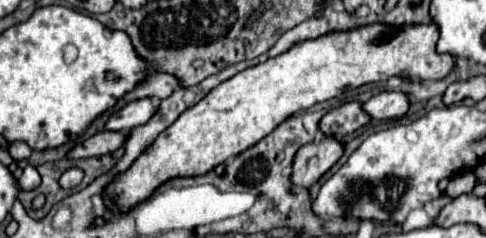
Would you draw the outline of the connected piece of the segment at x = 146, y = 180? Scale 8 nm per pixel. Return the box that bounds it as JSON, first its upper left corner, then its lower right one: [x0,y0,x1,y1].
[107,24,455,208]

